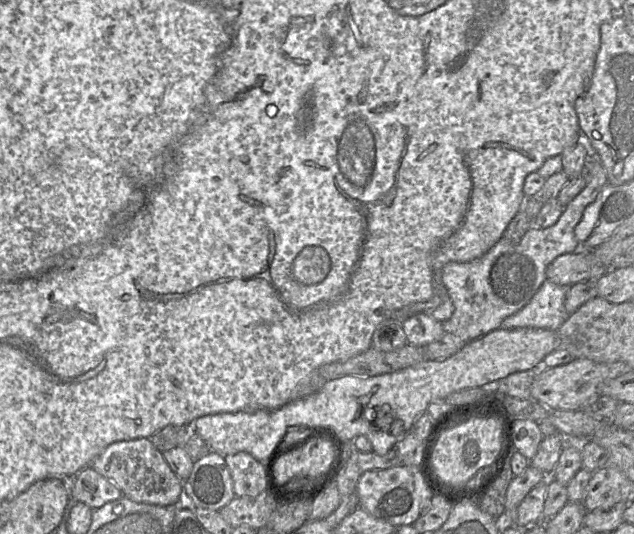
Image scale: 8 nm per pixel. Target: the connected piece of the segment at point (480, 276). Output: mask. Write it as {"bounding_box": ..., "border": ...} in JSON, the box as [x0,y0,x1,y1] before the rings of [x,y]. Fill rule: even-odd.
{"bounding_box":[441,155,607,342],"border":[[[590,155],[582,168],[581,174],[587,183],[580,193],[564,208],[557,222],[547,228],[540,229],[531,226],[517,244],[501,239],[482,257],[471,262],[449,262],[442,270],[442,282],[454,304],[452,316],[441,322],[443,330],[451,333],[464,342],[477,339],[500,327],[503,320],[523,308],[546,281],[547,267],[559,256],[573,253],[580,249],[580,242],[575,235],[576,226],[582,220],[585,209],[593,204],[603,187],[607,184],[607,177],[601,162]]]}

